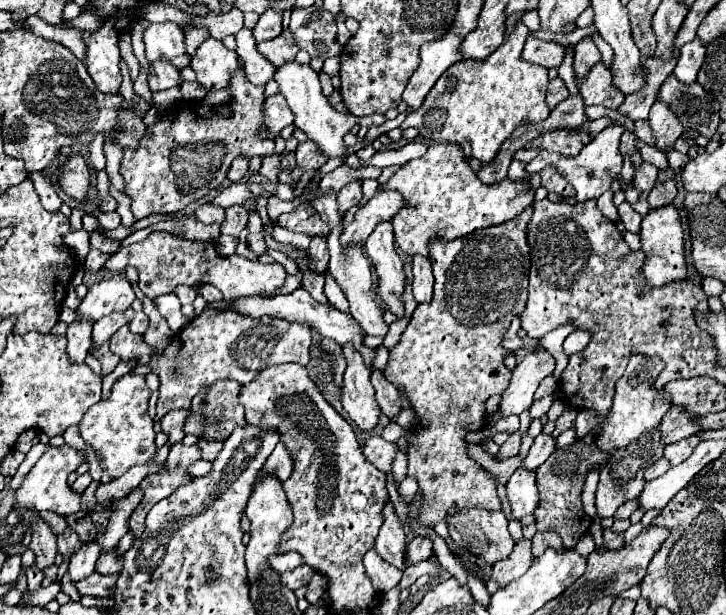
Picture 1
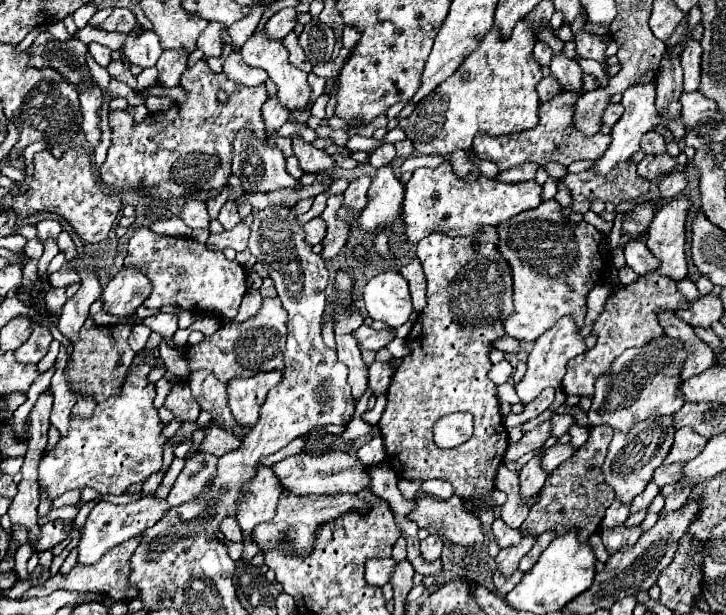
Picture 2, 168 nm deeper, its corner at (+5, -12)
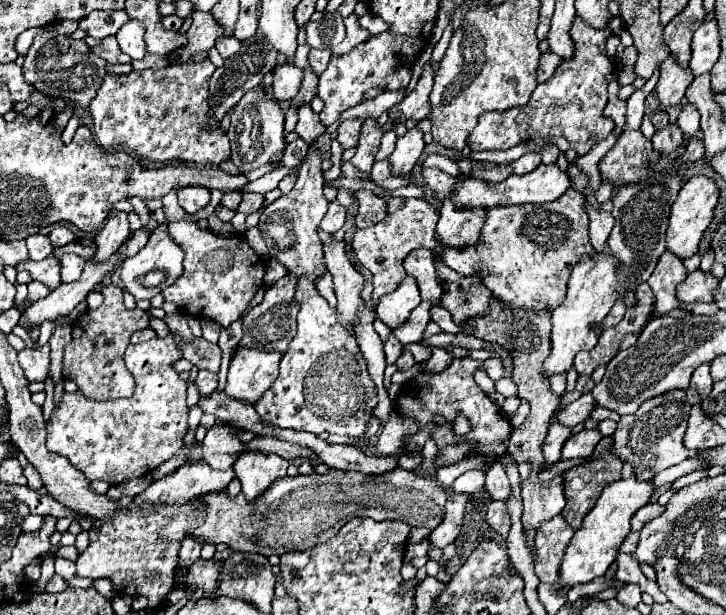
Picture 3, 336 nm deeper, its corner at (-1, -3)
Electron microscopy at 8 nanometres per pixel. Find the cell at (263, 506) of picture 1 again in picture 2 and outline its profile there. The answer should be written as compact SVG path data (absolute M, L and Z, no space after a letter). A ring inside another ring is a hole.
M260 466L252 482L244 486L246 498L242 500L238 508L238 524L244 534L244 552L242 562L252 560L260 550L258 542L254 540L254 528L266 520L272 520L276 516L278 498L282 494L282 486L268 466Z

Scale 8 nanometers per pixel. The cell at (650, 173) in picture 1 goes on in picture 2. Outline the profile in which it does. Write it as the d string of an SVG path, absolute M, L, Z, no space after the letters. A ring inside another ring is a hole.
M658 154L658 156L646 156L642 162L636 166L636 174L644 180L656 180L666 176L668 172L676 170L676 160L670 158L668 154Z

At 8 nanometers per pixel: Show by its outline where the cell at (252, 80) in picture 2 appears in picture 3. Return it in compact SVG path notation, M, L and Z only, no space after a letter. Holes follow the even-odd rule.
M218 37L218 39L216 39L216 49L220 51L220 55L222 55L224 59L232 57L234 53L238 53L240 45L242 45L242 43L240 43L238 39L234 39L234 37Z

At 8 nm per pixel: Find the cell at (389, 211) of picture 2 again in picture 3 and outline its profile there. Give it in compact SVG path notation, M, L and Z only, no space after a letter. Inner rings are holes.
M412 127L404 137L396 141L394 153L388 157L392 161L392 173L394 175L406 175L412 171L414 163L424 151L424 133L418 127Z

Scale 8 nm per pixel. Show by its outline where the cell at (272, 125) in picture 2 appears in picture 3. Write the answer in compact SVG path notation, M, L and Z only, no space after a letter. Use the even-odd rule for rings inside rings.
M284 63L284 65L278 65L274 69L274 83L272 83L272 93L274 93L274 99L276 101L290 101L296 97L298 89L300 89L300 83L302 83L302 77L304 77L304 71L290 65L290 63Z

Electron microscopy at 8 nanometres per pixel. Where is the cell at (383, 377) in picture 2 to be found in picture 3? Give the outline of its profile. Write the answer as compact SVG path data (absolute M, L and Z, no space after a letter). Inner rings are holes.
M392 333L384 341L384 353L386 353L386 363L394 363L398 359L398 355L402 353L402 343L398 343L398 339L394 339Z

